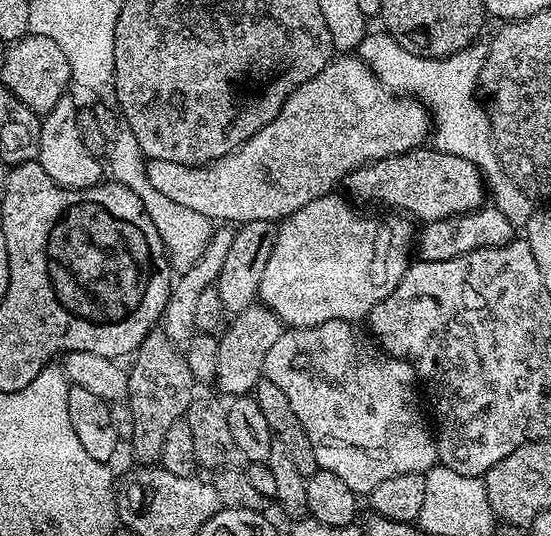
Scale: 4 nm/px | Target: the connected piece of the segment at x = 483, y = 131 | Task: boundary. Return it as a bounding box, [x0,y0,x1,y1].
[365,34,535,228]

